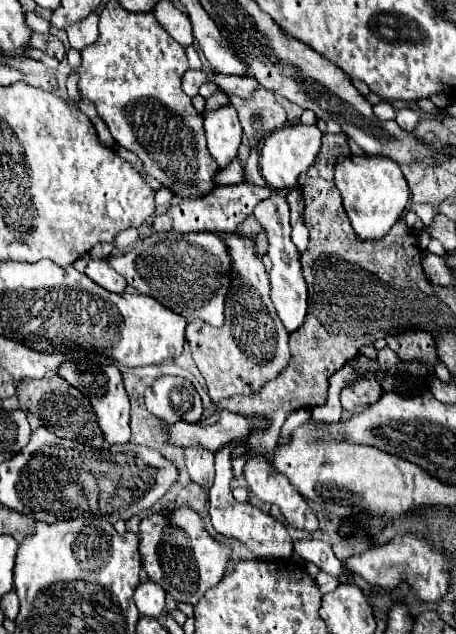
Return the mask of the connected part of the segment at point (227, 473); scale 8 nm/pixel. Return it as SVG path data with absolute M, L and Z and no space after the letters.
M227 443L227 447L221 447L215 453L215 483L209 489L209 515L211 515L211 523L215 527L215 531L235 537L239 541L243 541L251 553L255 555L255 559L263 559L263 561L289 561L293 555L293 541L287 533L287 529L283 527L283 523L275 521L271 515L263 513L261 509L249 505L249 503L239 503L235 501L229 483L233 481L233 469L231 469L231 453L239 447L239 443Z

